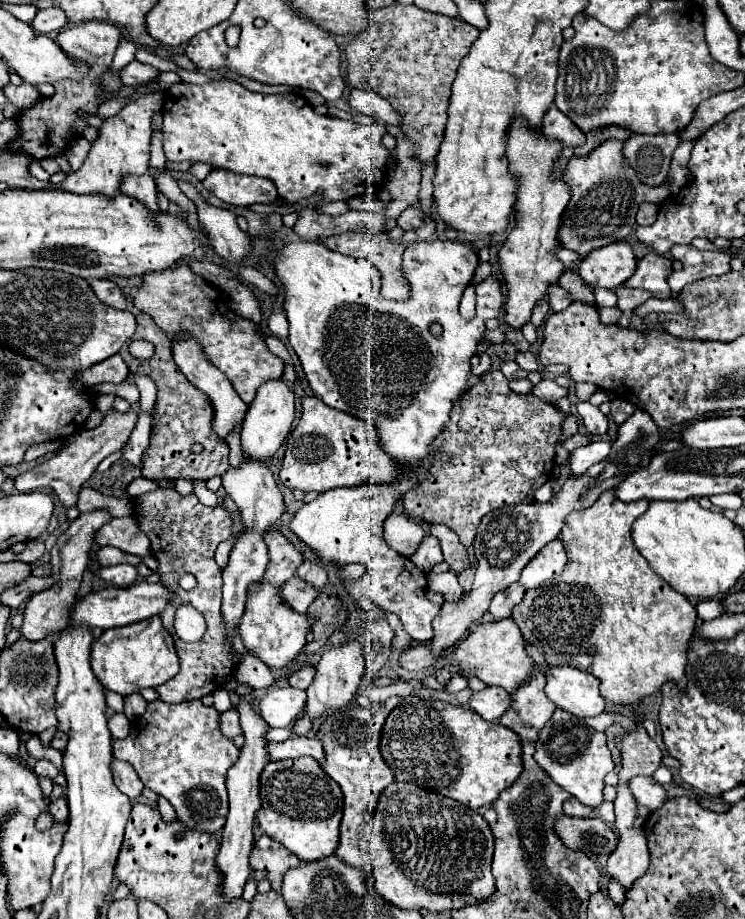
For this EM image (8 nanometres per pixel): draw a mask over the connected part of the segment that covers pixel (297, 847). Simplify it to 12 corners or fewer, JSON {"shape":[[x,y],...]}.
{"shape":[[315,759],[271,761],[257,819],[305,861],[335,853],[343,793]]}

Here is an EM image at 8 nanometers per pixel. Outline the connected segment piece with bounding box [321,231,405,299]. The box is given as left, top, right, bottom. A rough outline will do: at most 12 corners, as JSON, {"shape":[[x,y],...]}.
{"shape":[[349,231],[321,241],[333,251],[363,257],[383,275],[387,299],[405,297],[403,243]]}

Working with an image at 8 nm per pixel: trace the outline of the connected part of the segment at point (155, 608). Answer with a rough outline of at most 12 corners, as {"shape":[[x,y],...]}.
{"shape":[[163,583],[109,587],[79,599],[73,625],[123,627],[159,615]]}

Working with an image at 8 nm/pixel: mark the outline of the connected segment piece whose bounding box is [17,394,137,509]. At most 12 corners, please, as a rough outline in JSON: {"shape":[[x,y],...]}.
{"shape":[[99,395],[103,423],[67,439],[53,459],[19,475],[17,491],[53,487],[77,505],[97,465],[119,451],[137,413],[113,411]]}

